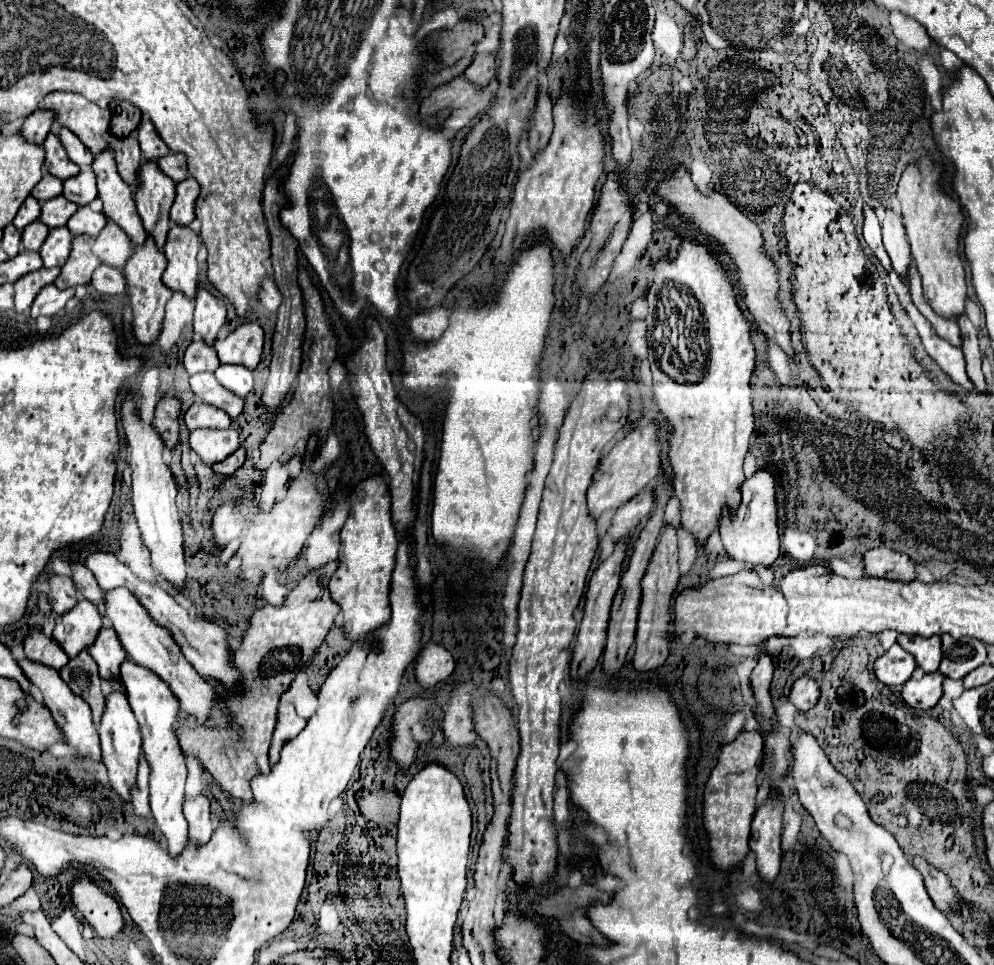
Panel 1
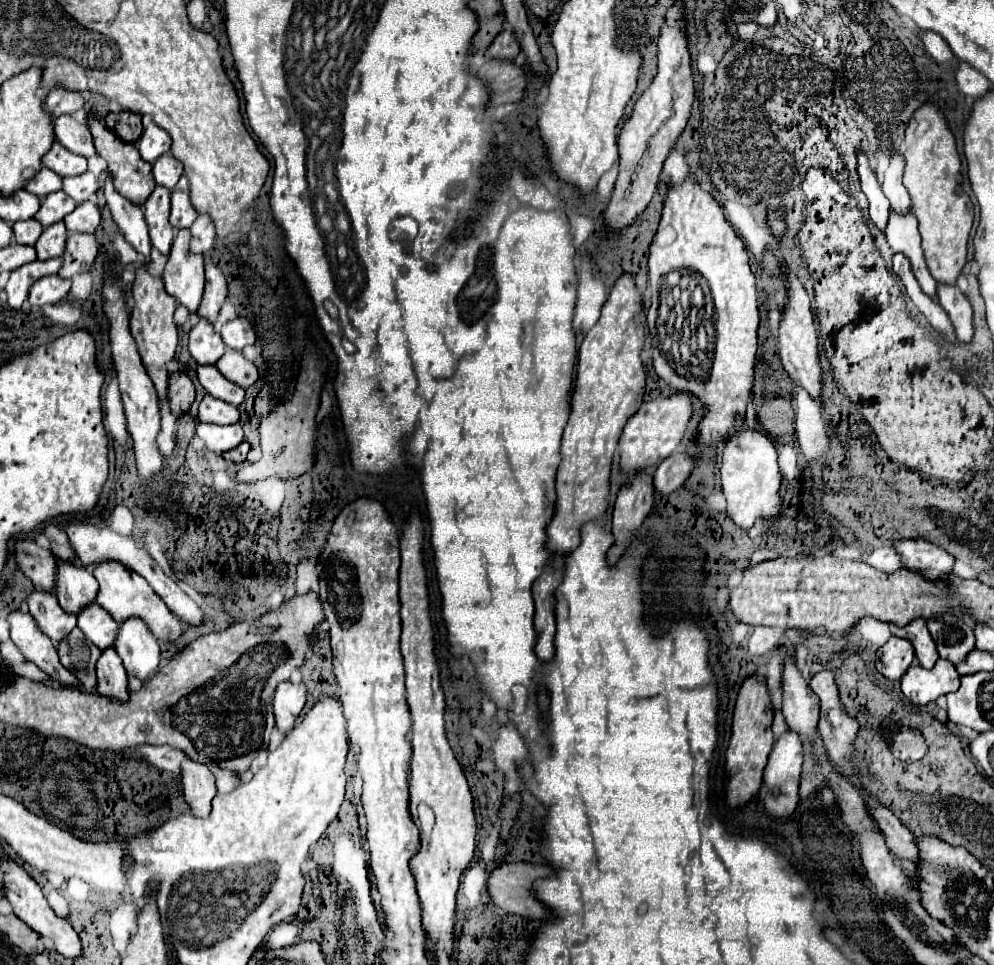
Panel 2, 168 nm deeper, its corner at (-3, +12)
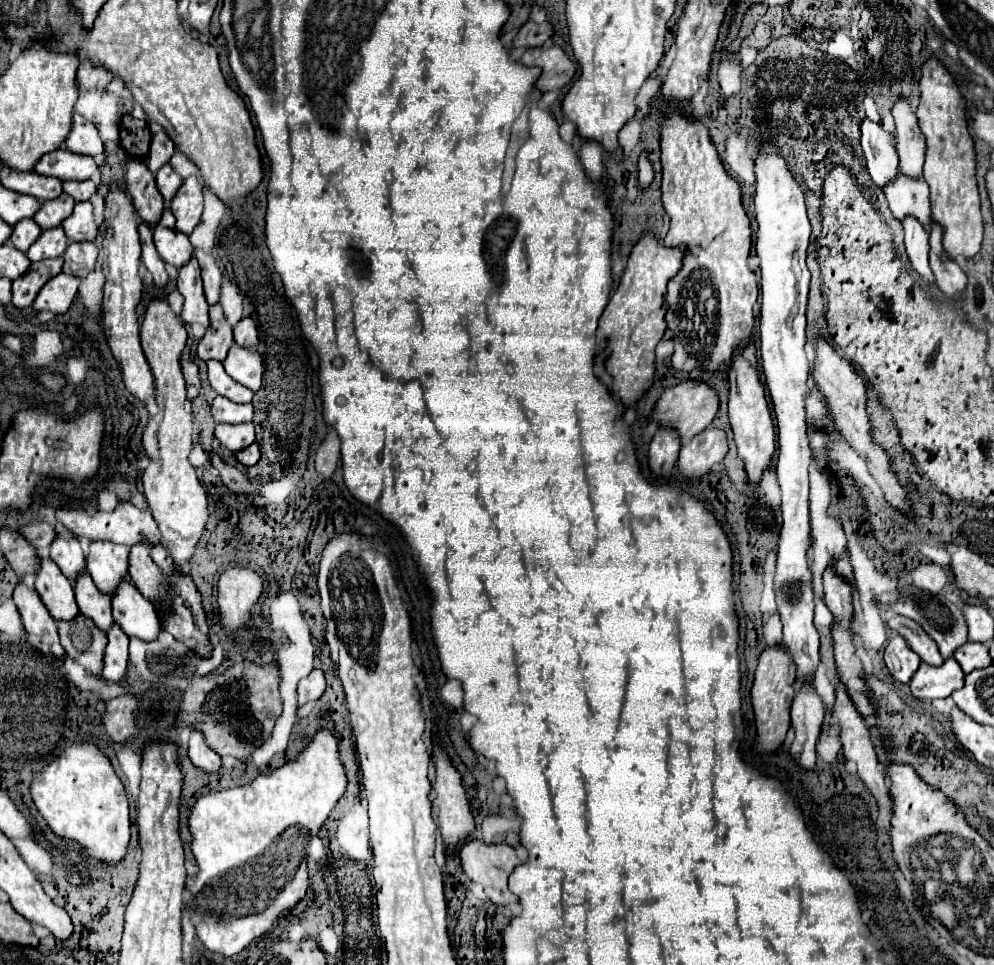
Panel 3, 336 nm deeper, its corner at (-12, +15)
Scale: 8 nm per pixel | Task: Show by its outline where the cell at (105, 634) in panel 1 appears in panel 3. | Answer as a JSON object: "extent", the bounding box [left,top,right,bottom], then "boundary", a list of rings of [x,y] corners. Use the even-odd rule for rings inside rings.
{"extent":[73,573,113,629],"boundary":[[[79,573],[77,579],[73,581],[73,589],[75,589],[75,599],[79,605],[79,611],[85,613],[87,617],[91,617],[95,621],[95,625],[99,625],[99,629],[109,629],[113,625],[113,617],[111,617],[111,597],[101,593],[89,573]]]}

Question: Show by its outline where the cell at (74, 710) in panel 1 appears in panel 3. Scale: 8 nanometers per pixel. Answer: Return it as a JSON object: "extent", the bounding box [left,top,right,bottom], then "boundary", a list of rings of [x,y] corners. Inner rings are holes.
{"extent":[13,583,65,661],"boundary":[[[17,583],[15,591],[13,591],[13,601],[21,613],[25,631],[31,635],[37,635],[45,645],[49,645],[55,659],[59,659],[59,661],[65,659],[65,651],[59,645],[55,619],[49,615],[47,607],[43,605],[43,601],[35,593],[35,589],[29,589],[25,583]]]}

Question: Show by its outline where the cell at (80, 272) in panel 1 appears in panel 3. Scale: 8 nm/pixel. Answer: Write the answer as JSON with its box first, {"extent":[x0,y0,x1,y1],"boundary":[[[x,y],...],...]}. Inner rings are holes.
{"extent":[63,243,97,277],"boundary":[[[69,243],[63,253],[63,271],[75,277],[87,277],[97,261],[97,247],[93,243]]]}

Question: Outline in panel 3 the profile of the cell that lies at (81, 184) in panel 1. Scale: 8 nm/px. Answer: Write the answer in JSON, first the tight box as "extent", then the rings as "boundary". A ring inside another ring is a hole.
{"extent":[63,179,95,201],"boundary":[[[91,179],[87,181],[65,181],[63,183],[63,191],[67,195],[71,195],[75,201],[89,201],[91,195],[95,193],[95,183]]]}

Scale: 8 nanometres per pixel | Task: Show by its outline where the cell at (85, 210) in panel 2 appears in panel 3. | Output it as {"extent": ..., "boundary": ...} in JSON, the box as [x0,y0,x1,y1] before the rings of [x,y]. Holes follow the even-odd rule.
{"extent":[61,201,99,241],"boundary":[[[91,201],[75,203],[73,213],[61,223],[69,241],[93,241],[99,233],[99,227],[93,221]]]}

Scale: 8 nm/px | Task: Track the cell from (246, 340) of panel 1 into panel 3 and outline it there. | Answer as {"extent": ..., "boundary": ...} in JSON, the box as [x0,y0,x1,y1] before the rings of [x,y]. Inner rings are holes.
{"extent":[235,317,259,347],"boundary":[[[245,317],[241,319],[237,325],[235,325],[235,343],[241,345],[241,347],[251,347],[259,341],[259,333],[257,333],[257,325],[251,317]]]}

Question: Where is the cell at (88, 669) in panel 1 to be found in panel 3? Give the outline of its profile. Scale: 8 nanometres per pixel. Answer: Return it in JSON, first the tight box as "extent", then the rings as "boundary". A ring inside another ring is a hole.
{"extent":[57,613,105,675],"boundary":[[[81,613],[71,621],[57,621],[57,627],[65,653],[89,673],[99,675],[103,669],[105,633]]]}

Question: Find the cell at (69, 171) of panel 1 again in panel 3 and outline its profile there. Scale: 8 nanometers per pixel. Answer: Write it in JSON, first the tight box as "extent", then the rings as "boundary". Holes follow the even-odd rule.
{"extent":[33,149,97,181],"boundary":[[[57,149],[57,151],[45,153],[37,161],[33,171],[39,175],[57,177],[61,181],[85,181],[93,177],[93,173],[97,171],[97,163],[93,161],[93,157],[77,155],[67,149]],[[49,173],[57,173],[57,175],[49,175]]]}

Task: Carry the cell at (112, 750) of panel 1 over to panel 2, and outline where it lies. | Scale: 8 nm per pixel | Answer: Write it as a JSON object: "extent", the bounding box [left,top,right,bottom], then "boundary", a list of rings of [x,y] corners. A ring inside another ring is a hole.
{"extent":[96,648,128,700],"boundary":[[[114,648],[102,652],[100,660],[96,662],[96,674],[96,690],[100,696],[108,696],[112,700],[128,700],[128,674]]]}

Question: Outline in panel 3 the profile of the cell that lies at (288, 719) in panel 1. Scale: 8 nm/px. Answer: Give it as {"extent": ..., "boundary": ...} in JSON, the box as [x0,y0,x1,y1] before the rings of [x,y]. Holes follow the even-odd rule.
{"extent":[297,669,325,705],"boundary":[[[313,669],[305,679],[299,681],[297,687],[297,695],[299,695],[299,705],[307,703],[307,701],[315,701],[323,695],[325,691],[325,677],[321,669]]]}

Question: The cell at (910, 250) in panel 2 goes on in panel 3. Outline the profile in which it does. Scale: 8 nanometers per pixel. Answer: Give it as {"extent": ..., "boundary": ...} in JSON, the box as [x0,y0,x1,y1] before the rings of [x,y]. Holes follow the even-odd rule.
{"extent":[883,173,931,231],"boundary":[[[897,173],[893,181],[889,181],[883,187],[883,193],[889,201],[889,209],[897,219],[903,219],[905,215],[915,215],[925,229],[929,231],[931,223],[931,209],[929,209],[929,187],[925,185],[923,177],[903,177],[903,173]]]}

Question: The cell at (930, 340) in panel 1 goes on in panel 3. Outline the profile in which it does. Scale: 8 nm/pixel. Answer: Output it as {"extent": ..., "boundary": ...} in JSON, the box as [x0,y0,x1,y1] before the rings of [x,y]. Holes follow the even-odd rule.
{"extent":[901,217,933,281],"boundary":[[[905,217],[905,221],[901,223],[905,229],[905,247],[911,265],[923,279],[933,281],[933,273],[929,269],[929,235],[925,233],[925,229],[921,229],[921,223],[915,217]]]}

